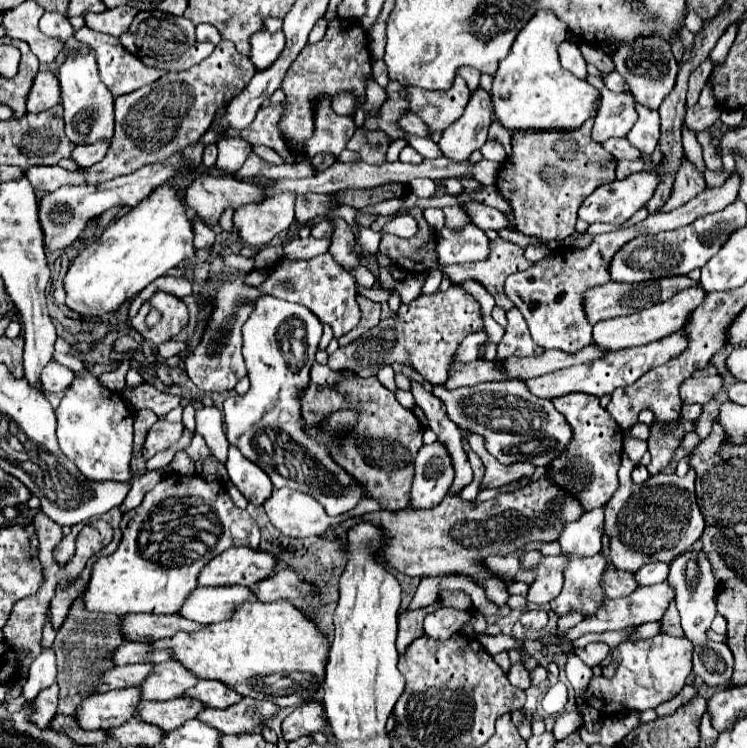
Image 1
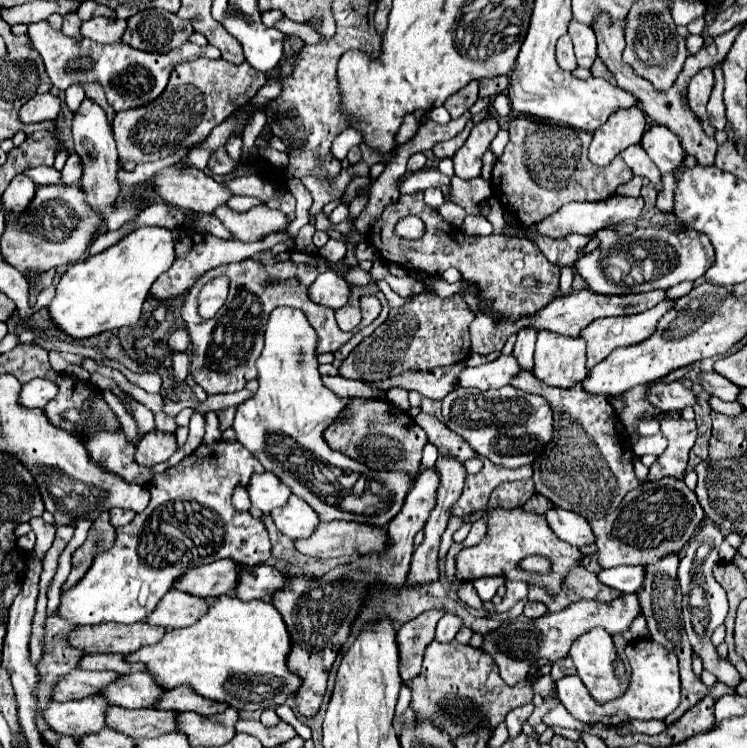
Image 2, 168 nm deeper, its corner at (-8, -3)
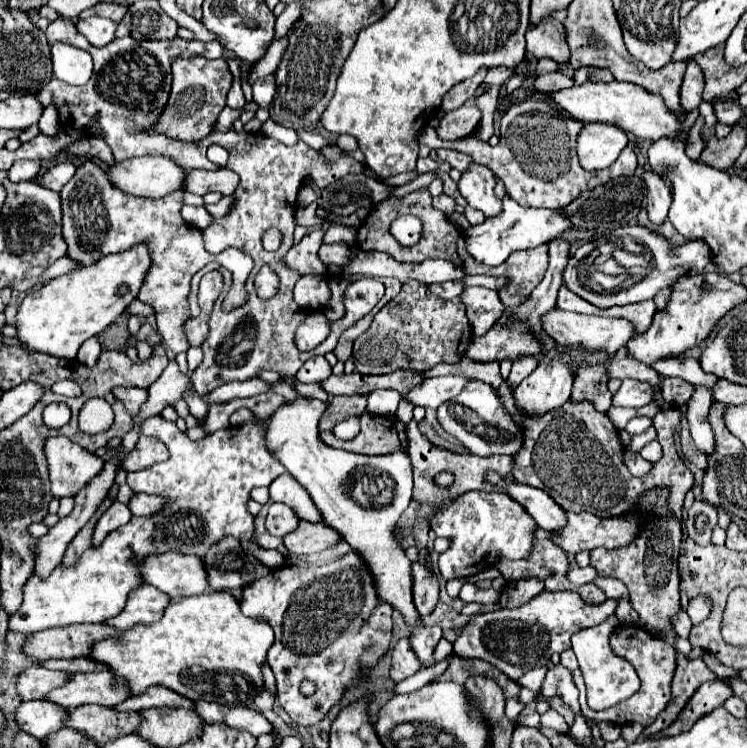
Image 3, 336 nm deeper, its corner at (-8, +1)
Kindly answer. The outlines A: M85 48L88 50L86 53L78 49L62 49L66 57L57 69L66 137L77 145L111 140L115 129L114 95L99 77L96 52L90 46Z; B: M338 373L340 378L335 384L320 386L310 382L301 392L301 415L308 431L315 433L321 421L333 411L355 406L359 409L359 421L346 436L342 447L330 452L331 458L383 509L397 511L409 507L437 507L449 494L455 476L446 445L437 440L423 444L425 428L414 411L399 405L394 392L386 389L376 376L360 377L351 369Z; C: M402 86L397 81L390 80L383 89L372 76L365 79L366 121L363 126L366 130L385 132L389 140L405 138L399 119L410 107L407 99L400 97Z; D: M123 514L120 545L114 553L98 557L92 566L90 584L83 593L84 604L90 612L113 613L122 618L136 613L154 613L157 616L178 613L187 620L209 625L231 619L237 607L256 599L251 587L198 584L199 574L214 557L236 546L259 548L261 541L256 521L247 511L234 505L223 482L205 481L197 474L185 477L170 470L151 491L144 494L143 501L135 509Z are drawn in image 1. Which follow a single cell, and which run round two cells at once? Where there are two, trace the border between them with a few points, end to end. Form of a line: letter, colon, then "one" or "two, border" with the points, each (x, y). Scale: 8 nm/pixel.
A: one
B: two, border (423, 444), (417, 450), (413, 460), (414, 476), (410, 489), (410, 506)
C: two, border (385, 89), (386, 97), (383, 102), (377, 110), (366, 116)
D: two, border (199, 586), (179, 606), (178, 612)

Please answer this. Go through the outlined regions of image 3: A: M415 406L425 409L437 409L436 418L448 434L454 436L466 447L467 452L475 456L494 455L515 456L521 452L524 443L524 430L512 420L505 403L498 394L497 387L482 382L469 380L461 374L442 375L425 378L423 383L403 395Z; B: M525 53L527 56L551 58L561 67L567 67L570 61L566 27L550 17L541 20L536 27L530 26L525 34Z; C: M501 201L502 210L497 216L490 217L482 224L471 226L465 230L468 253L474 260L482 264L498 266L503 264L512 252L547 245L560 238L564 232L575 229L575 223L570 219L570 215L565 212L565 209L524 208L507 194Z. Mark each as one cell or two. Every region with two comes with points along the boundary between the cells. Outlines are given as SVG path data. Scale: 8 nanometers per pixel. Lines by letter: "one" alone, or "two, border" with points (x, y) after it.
A: two, border (469, 381), (456, 395), (447, 399), (436, 408)
B: one
C: one

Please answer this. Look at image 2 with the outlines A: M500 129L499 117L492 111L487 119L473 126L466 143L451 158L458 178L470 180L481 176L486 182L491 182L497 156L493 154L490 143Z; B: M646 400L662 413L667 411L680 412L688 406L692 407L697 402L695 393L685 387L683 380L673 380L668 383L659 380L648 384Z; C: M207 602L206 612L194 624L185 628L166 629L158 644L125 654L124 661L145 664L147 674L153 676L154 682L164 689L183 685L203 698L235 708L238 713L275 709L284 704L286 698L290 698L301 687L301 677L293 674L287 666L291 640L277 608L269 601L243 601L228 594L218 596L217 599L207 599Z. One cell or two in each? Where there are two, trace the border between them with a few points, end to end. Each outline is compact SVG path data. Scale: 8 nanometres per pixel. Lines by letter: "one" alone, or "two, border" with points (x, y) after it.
A: two, border (489, 146), (481, 156), (481, 175)
B: one
C: one

